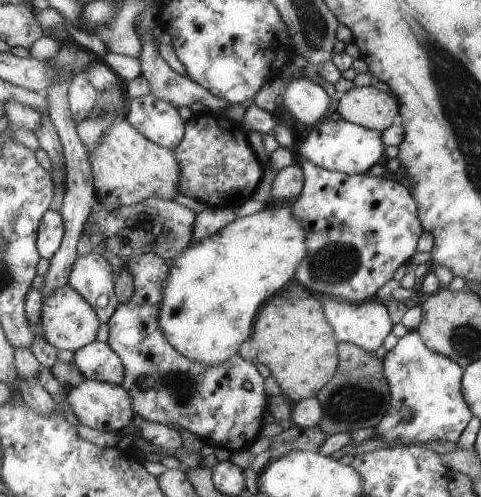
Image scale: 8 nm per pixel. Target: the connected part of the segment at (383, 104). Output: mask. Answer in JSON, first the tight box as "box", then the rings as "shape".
{"box":[337,85,401,134],"shape":[[[369,85],[362,88],[354,87],[349,90],[339,100],[337,112],[341,116],[341,119],[347,122],[352,122],[368,129],[375,129],[382,134],[388,128],[400,122],[401,108],[398,100],[395,100],[394,97],[392,98],[388,92],[378,90],[376,86]]]}

